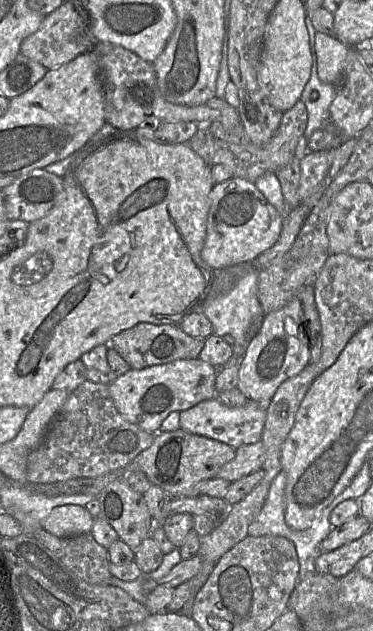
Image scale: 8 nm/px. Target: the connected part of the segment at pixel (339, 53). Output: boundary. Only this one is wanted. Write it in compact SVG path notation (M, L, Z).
M316 32L317 71L322 82L336 86L336 82L344 72L345 61L350 48L349 45L335 36Z

